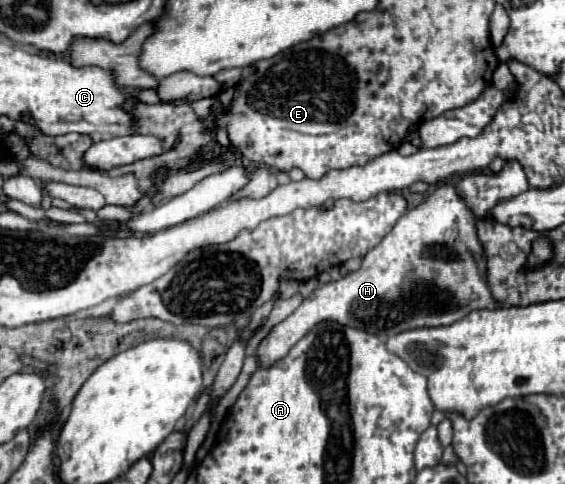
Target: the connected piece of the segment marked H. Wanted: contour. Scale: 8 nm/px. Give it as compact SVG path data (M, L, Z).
M441 184L419 206L411 208L403 218L399 218L393 230L371 252L367 252L357 272L351 272L337 282L329 282L315 288L289 318L277 324L257 348L259 364L271 366L277 360L281 360L291 350L291 346L297 340L301 340L321 320L333 320L345 326L365 330L375 336L393 336L411 328L447 326L465 318L473 310L501 306L491 296L489 284L485 280L487 258L483 256L483 246L479 244L475 222L477 222L477 216L471 212L463 196L457 192L457 186Z

